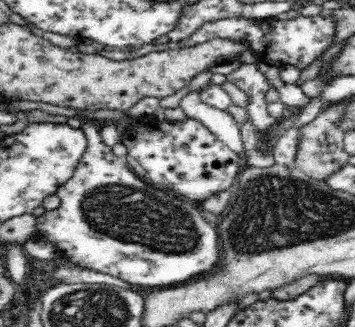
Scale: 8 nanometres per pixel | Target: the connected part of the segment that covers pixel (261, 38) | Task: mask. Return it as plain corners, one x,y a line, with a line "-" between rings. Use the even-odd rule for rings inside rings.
245,17
240,19
222,20
199,29
198,33
192,34
186,42
174,44
174,47
187,47
215,36
242,39
248,43
257,61
274,63
275,65
294,64
300,70
305,69
314,59
318,58
323,50
329,46
335,35
334,19
331,17
302,18
298,17
287,22
276,21
275,18
250,20

